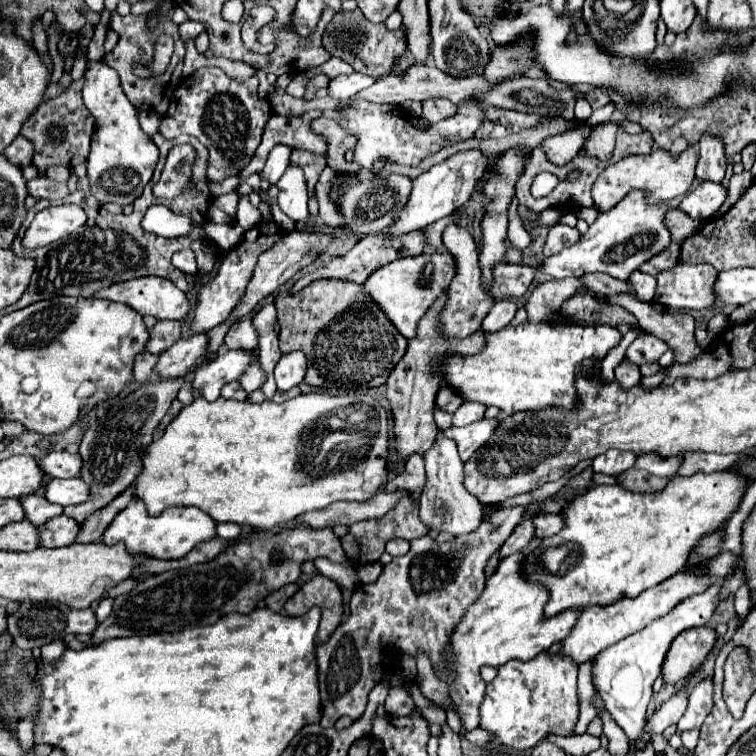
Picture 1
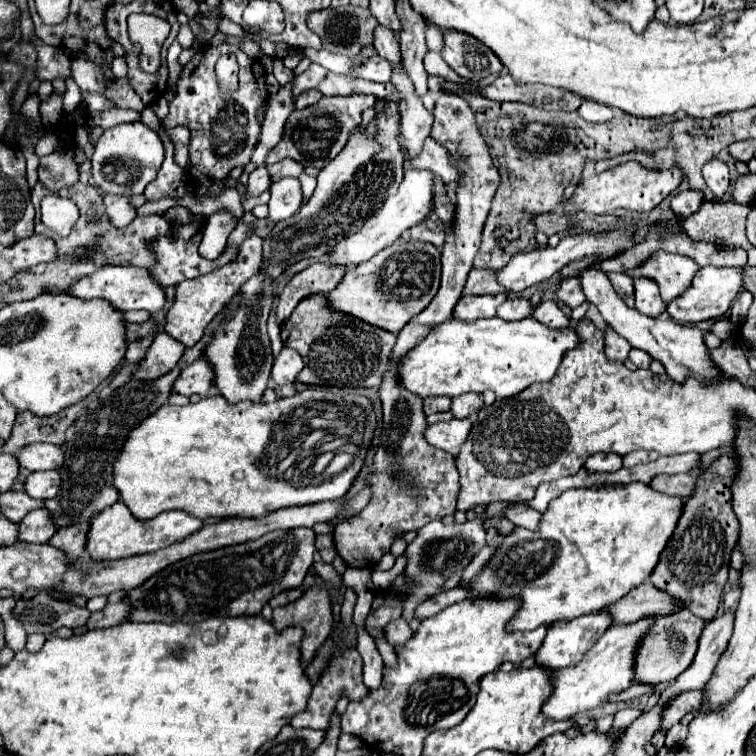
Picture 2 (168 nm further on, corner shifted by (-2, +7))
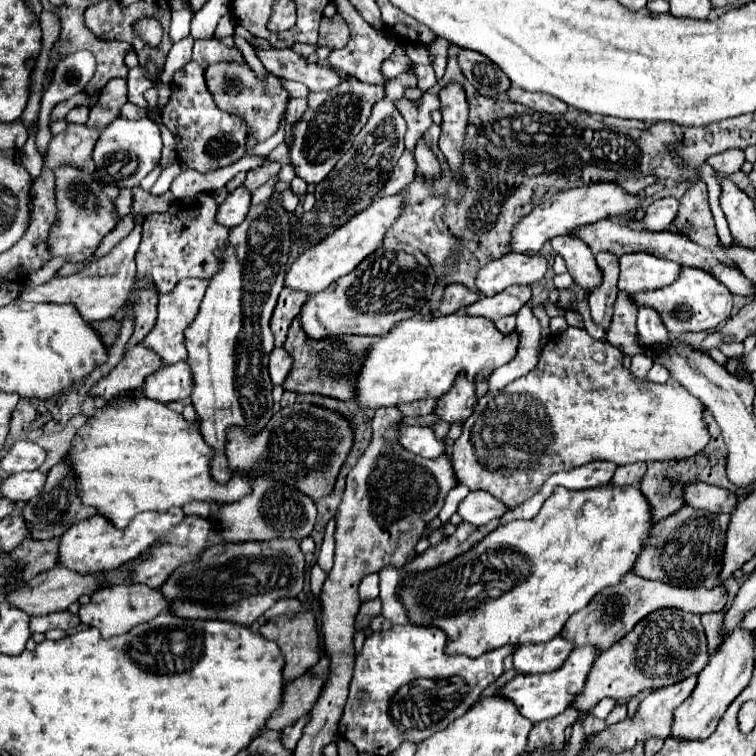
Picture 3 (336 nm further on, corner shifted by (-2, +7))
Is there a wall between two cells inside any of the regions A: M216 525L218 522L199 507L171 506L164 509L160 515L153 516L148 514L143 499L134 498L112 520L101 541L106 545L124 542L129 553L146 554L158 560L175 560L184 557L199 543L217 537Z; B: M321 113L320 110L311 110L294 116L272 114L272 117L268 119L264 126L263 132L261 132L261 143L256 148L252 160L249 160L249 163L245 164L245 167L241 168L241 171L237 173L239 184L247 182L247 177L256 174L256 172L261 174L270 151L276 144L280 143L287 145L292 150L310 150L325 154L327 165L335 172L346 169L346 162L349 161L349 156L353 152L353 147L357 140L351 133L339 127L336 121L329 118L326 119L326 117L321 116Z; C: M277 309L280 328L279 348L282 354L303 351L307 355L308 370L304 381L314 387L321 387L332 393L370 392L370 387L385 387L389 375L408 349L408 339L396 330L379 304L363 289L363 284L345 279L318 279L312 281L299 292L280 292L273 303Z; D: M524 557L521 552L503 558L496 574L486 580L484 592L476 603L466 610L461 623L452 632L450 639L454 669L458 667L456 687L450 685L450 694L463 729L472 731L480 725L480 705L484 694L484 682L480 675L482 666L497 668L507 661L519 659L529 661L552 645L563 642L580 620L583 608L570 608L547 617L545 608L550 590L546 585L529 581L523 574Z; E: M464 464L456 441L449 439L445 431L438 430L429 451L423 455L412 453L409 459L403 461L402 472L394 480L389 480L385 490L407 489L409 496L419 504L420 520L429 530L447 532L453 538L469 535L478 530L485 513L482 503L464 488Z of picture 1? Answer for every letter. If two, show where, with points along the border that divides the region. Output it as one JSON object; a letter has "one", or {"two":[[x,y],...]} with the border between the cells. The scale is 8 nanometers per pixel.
{"A":"one","B":{"two":[[320,116],[314,117],[308,123],[308,127],[324,140],[326,145],[325,153]]},"C":"one","D":"one","E":{"two":[[423,455],[426,480],[418,503]]}}

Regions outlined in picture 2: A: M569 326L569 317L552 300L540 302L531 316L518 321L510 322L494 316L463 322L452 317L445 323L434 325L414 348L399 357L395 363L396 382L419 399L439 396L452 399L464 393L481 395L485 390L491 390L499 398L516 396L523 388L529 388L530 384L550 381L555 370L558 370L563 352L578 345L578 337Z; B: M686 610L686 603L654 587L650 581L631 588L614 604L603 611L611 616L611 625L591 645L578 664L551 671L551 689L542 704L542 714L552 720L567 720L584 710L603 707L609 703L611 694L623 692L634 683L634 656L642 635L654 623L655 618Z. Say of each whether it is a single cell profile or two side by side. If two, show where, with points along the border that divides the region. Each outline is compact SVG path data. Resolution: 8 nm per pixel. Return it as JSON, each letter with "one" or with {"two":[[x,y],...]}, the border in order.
{"A":{"two":[[531,316],[552,329],[568,327]]},"B":{"two":[[655,617],[649,616],[633,623],[611,625]]}}

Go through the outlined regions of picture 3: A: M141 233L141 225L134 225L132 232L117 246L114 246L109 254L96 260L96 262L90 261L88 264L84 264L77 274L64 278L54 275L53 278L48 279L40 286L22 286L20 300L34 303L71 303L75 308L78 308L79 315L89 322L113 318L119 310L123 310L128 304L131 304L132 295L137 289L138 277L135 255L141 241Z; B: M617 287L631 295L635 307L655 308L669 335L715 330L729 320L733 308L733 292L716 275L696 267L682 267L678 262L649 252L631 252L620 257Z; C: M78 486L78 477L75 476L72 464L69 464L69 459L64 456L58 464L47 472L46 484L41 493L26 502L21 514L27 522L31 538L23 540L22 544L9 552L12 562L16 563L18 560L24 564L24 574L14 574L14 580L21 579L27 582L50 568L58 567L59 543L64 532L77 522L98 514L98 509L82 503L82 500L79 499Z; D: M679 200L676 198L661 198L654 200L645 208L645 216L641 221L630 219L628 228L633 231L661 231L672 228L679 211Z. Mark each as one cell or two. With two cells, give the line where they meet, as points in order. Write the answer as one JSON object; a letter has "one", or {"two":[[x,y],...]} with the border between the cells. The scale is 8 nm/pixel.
{"A":"one","B":{"two":[[683,267],[675,280],[664,287],[635,292],[631,295]]},"C":{"two":[[60,537],[45,539],[30,538]]},"D":"one"}

